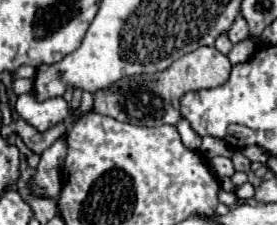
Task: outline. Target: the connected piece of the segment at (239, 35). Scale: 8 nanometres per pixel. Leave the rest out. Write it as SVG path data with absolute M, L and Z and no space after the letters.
M237 17L237 19L235 19L235 23L231 25L229 33L227 33L227 37L231 39L231 43L245 41L245 39L249 39L249 35L251 35L251 31L249 31L247 21L243 21L243 17Z

